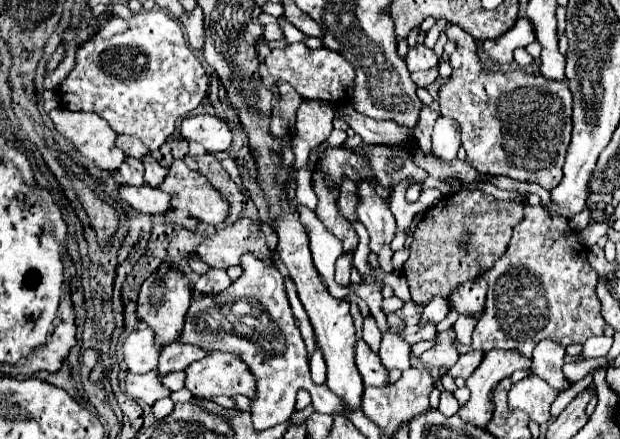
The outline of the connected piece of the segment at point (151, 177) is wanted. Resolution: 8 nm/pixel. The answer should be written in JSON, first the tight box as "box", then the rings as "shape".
{"box":[142,157,168,189],"shape":[[[146,157],[142,163],[144,163],[144,167],[146,167],[146,175],[144,175],[144,177],[146,177],[146,183],[152,185],[154,189],[160,187],[160,183],[162,183],[162,181],[166,179],[166,175],[168,175],[168,169],[160,167],[154,157]]]}

